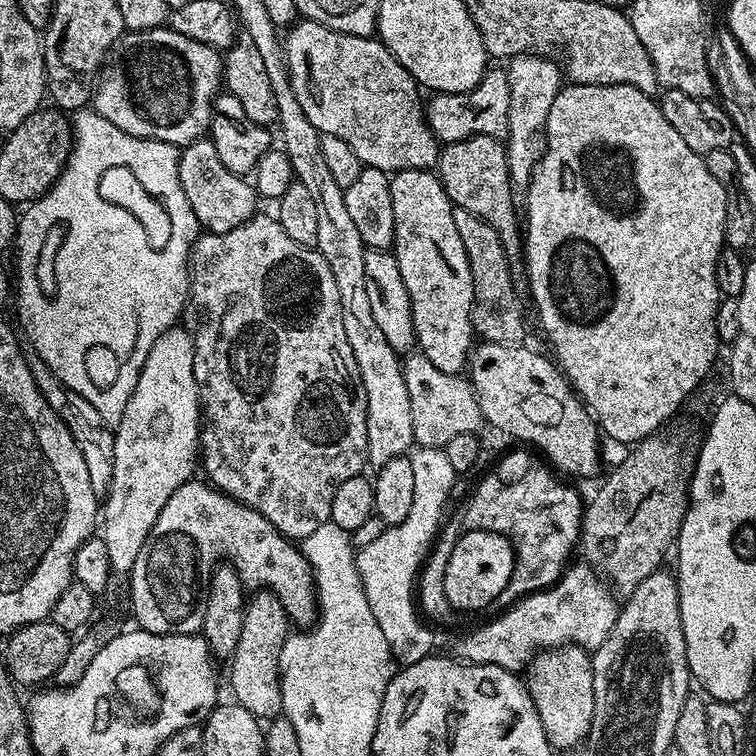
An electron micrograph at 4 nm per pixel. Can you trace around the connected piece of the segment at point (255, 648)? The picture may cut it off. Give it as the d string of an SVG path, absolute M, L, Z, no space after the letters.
M256 590L247 597L242 632L232 652L232 692L235 703L241 704L261 722L271 721L282 712L280 693L280 655L290 634L290 621L282 602L272 592Z

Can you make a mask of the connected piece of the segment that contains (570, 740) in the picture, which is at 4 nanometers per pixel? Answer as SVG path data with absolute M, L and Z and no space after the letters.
M564 644L561 648L545 648L543 652L536 653L528 661L528 667L522 679L528 685L534 710L538 710L542 730L546 730L546 738L553 749L572 748L579 740L580 743L587 741L594 714L594 674L591 655L585 649L579 648L577 644Z

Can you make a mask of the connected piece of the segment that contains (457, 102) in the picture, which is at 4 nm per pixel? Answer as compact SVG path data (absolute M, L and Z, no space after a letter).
M489 67L469 92L438 92L426 100L426 119L441 145L453 144L471 136L507 137L510 118L510 86L503 67Z

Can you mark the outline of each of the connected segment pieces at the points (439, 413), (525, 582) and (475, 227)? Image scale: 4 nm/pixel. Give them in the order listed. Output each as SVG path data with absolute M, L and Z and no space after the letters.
M408 354L403 357L402 360L404 366L404 377L406 378L406 391L410 393L410 410L414 414L414 441L421 448L444 448L450 442L452 436L458 434L476 434L481 430L480 427L485 427L486 421L483 414L480 413L480 407L478 406L478 398L474 394L471 383L463 375L460 374L446 374L442 370L438 370L434 366L434 362L430 362L430 358L426 358L422 354Z
M508 452L501 464L496 464L476 484L468 505L464 508L465 529L490 530L508 538L512 549L516 552L516 561L510 582L506 582L506 590L502 590L500 605L509 608L524 596L531 596L533 592L542 592L552 587L564 574L568 555L577 547L581 534L581 517L584 514L585 505L580 502L580 496L563 479L558 478L557 473L543 459L531 456L528 452Z
M453 207L452 213L454 226L466 250L466 262L470 262L470 278L474 278L473 333L489 344L519 345L524 336L524 308L516 294L516 282L504 253L502 238L498 238L498 230L465 208Z

